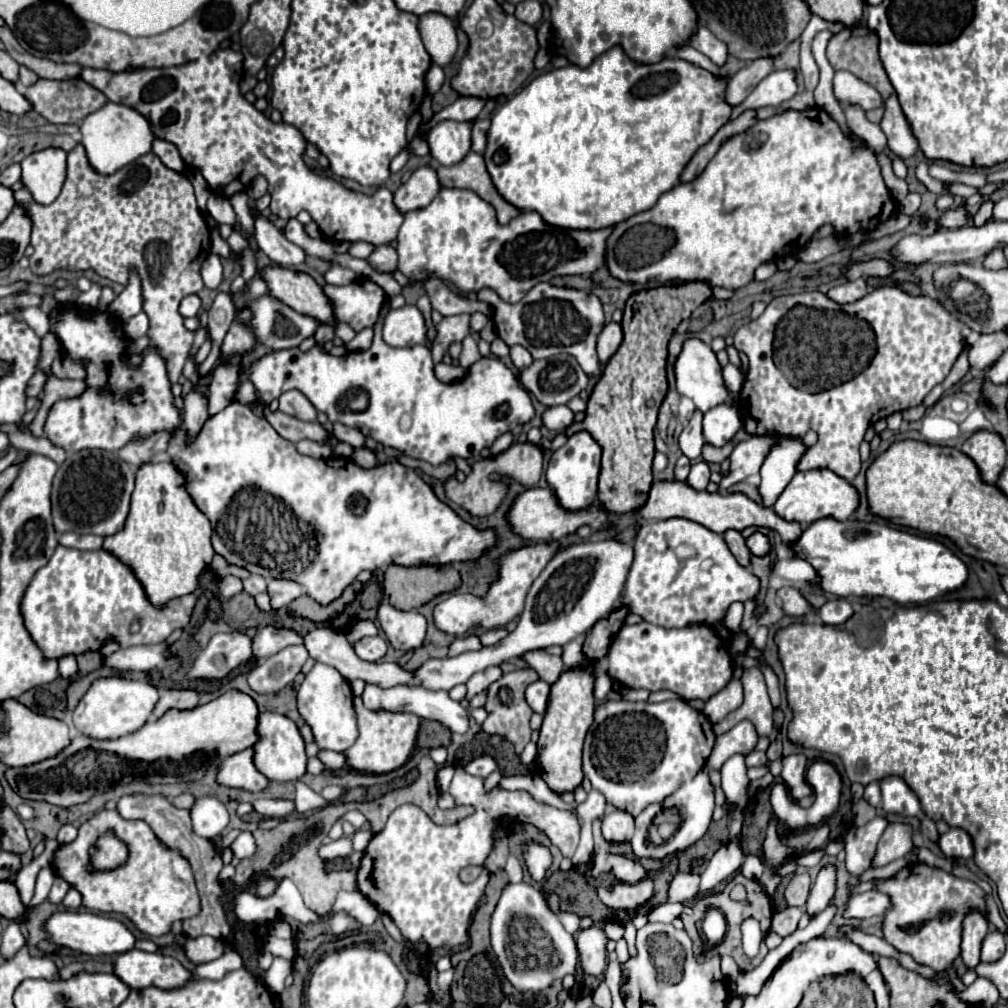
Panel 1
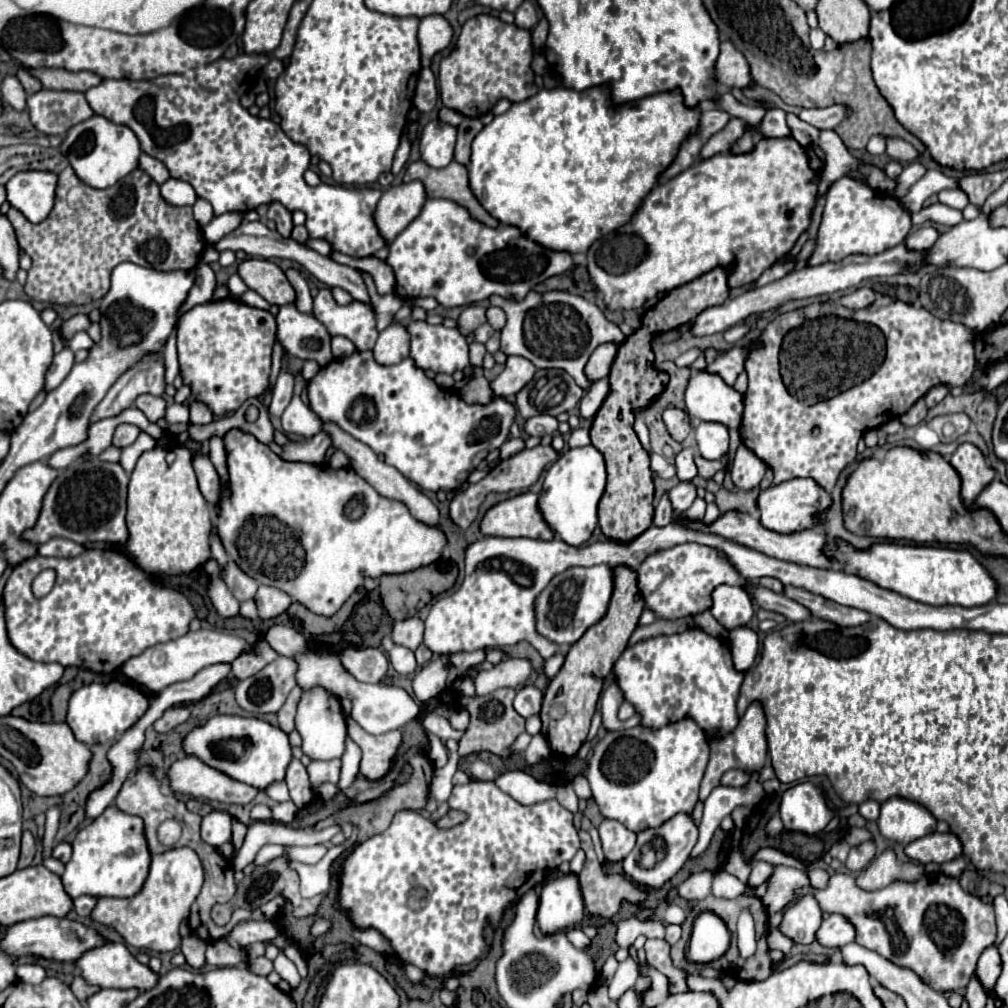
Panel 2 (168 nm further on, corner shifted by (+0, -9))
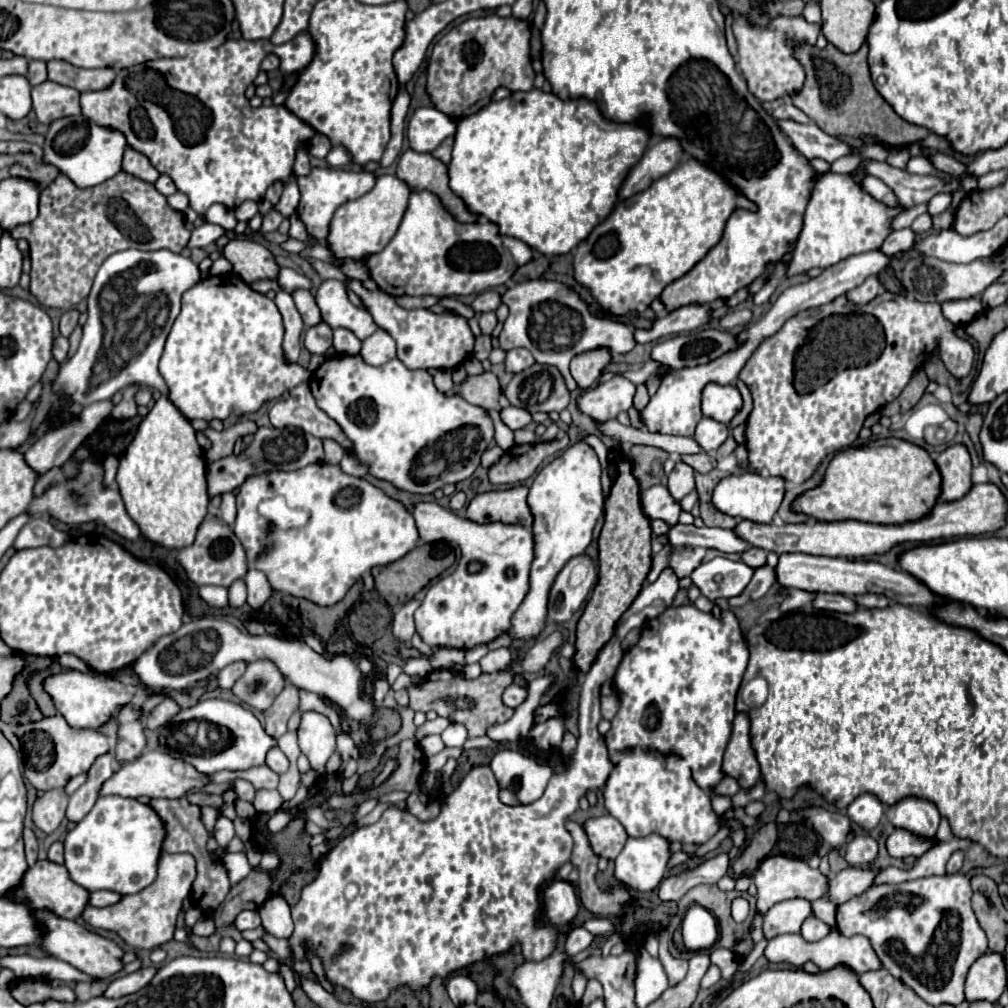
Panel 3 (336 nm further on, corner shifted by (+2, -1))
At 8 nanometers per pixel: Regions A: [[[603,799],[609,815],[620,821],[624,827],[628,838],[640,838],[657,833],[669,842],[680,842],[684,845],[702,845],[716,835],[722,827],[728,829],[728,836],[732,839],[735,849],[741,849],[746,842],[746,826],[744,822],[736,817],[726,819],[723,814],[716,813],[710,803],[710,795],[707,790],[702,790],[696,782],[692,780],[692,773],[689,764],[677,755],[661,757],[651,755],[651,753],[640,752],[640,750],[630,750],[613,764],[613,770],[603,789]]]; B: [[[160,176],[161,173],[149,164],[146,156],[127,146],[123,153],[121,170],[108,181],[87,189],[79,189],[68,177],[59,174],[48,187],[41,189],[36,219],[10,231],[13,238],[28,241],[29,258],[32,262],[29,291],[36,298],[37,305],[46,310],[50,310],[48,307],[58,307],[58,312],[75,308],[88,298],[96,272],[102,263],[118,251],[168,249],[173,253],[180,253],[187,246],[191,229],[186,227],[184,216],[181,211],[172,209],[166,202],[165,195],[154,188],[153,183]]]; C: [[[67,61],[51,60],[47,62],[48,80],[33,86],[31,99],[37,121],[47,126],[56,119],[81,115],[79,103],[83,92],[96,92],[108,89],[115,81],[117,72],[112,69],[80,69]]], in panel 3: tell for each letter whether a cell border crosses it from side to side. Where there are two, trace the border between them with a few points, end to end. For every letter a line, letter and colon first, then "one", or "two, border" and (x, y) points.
A: one
B: two, border (121, 170), (137, 178), (152, 183)
C: two, border (48, 80), (71, 86), (80, 93)

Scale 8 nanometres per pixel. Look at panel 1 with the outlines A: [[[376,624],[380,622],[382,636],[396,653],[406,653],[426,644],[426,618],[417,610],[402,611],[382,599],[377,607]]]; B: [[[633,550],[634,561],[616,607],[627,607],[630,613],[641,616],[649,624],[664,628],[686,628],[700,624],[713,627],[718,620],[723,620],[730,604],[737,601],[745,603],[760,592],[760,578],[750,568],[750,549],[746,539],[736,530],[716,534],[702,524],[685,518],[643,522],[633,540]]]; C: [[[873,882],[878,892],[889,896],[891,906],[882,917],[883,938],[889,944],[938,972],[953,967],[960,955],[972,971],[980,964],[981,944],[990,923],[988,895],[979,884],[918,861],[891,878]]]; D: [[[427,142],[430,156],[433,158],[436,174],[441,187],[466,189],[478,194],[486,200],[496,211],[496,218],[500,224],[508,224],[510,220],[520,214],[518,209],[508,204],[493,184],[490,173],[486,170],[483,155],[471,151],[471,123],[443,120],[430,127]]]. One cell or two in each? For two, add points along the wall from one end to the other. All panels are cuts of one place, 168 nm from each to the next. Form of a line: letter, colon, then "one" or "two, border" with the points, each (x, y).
A: one
B: two, border (723, 535), (722, 539), (735, 559), (749, 567)
C: two, border (987, 917), (979, 911), (973, 910), (962, 920), (961, 954)
D: two, border (471, 151), (468, 151), (456, 163), (451, 165), (434, 164)

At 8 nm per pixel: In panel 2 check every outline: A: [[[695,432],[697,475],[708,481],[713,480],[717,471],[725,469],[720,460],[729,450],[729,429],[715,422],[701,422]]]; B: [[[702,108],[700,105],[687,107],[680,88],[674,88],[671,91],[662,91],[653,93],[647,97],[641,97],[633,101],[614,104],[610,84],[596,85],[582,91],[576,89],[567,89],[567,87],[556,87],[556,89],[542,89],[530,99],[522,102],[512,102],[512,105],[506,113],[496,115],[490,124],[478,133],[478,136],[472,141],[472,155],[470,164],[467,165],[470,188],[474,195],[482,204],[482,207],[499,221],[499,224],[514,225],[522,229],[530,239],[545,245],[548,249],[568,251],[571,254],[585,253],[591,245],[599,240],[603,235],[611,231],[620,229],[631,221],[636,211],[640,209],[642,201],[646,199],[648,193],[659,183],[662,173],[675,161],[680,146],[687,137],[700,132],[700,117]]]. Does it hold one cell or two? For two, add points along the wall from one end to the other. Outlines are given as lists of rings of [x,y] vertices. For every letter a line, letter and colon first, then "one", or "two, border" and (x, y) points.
A: two, border (696, 451), (705, 458), (719, 460)
B: one

